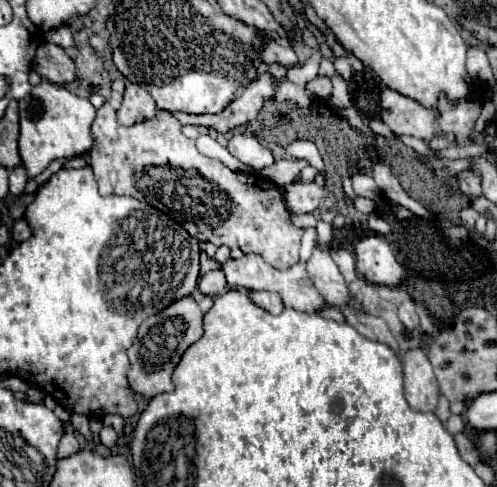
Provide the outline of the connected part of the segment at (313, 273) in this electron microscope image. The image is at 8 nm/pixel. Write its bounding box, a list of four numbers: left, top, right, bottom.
[307,247,351,307]

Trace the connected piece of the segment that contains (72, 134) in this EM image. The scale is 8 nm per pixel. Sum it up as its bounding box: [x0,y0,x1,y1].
[19,79,95,177]

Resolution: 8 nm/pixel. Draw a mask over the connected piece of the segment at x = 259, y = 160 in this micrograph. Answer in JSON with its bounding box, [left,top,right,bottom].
[227,131,273,171]

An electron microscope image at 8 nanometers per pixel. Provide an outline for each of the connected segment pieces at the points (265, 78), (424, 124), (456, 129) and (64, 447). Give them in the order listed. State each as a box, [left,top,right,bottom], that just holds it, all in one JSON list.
[[173,71,277,133],[381,87,439,139],[439,91,481,145],[59,431,79,457]]

